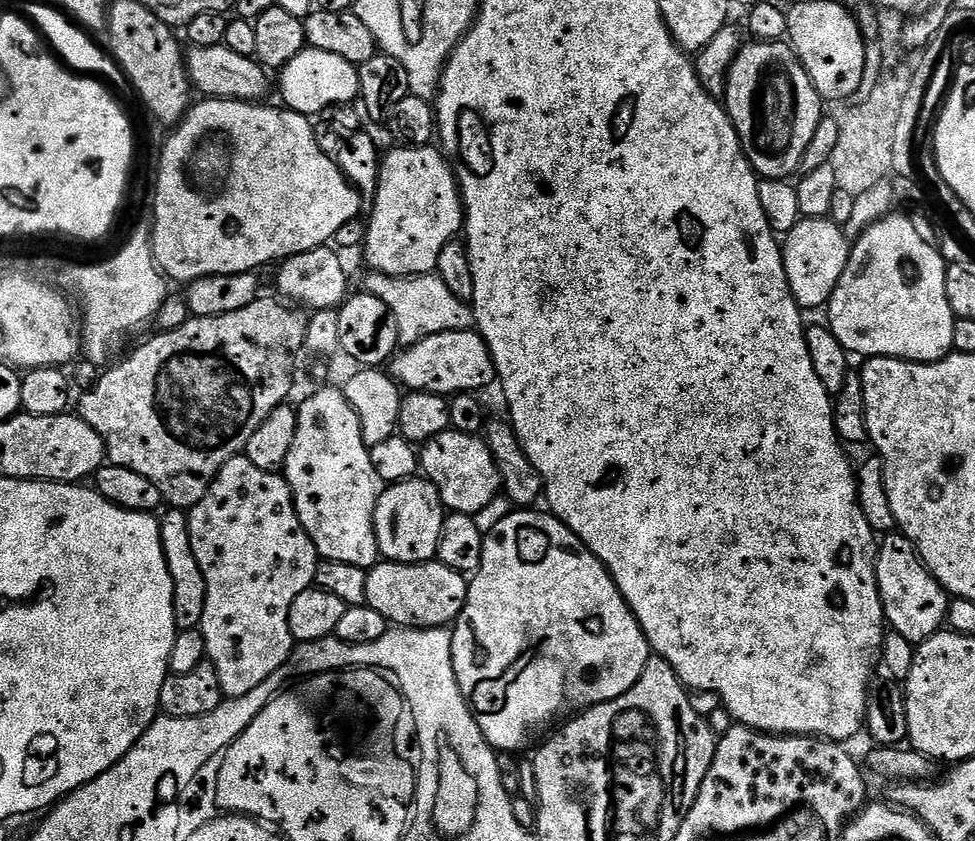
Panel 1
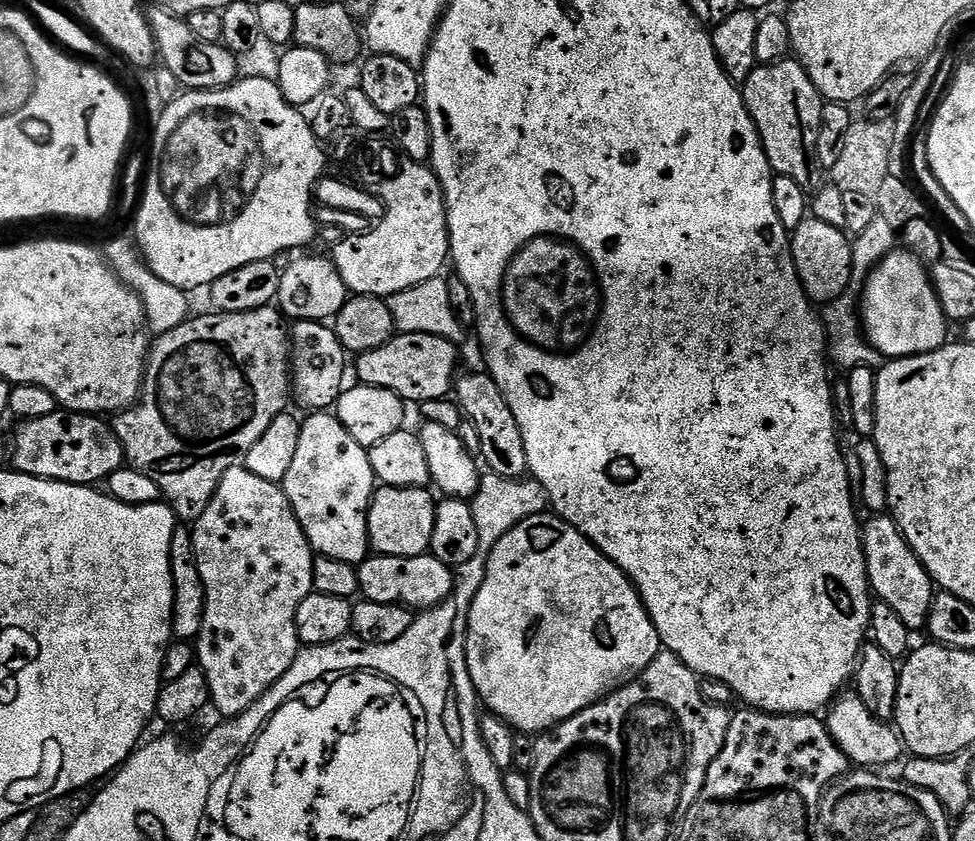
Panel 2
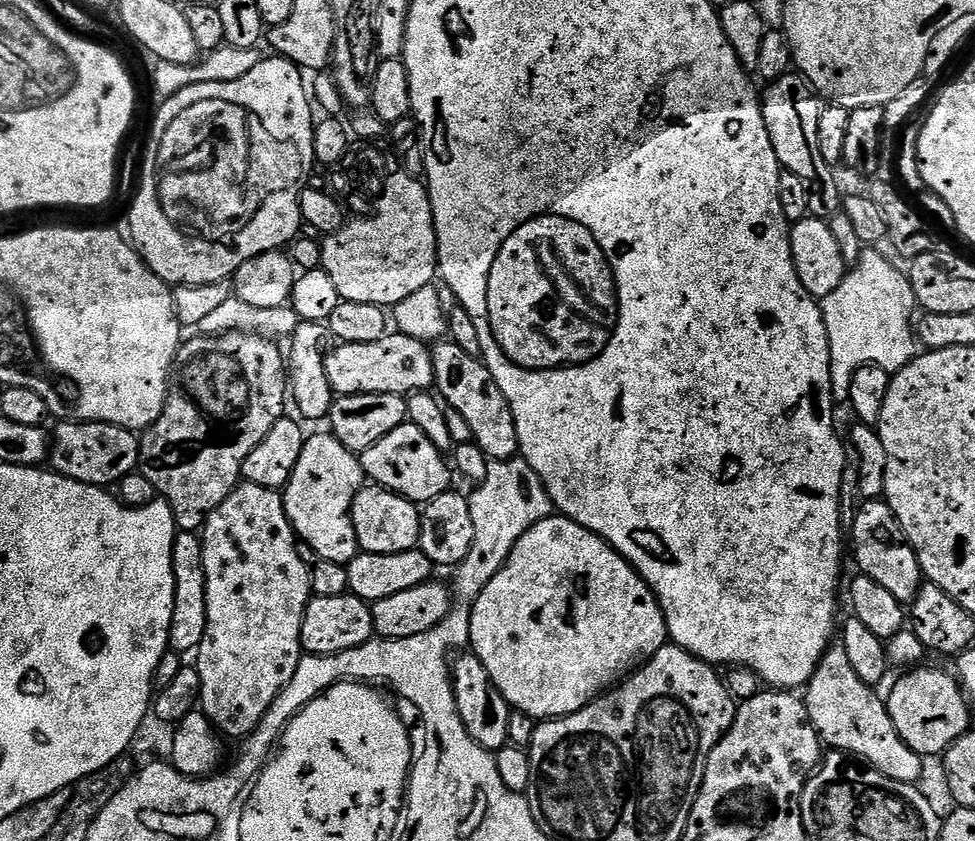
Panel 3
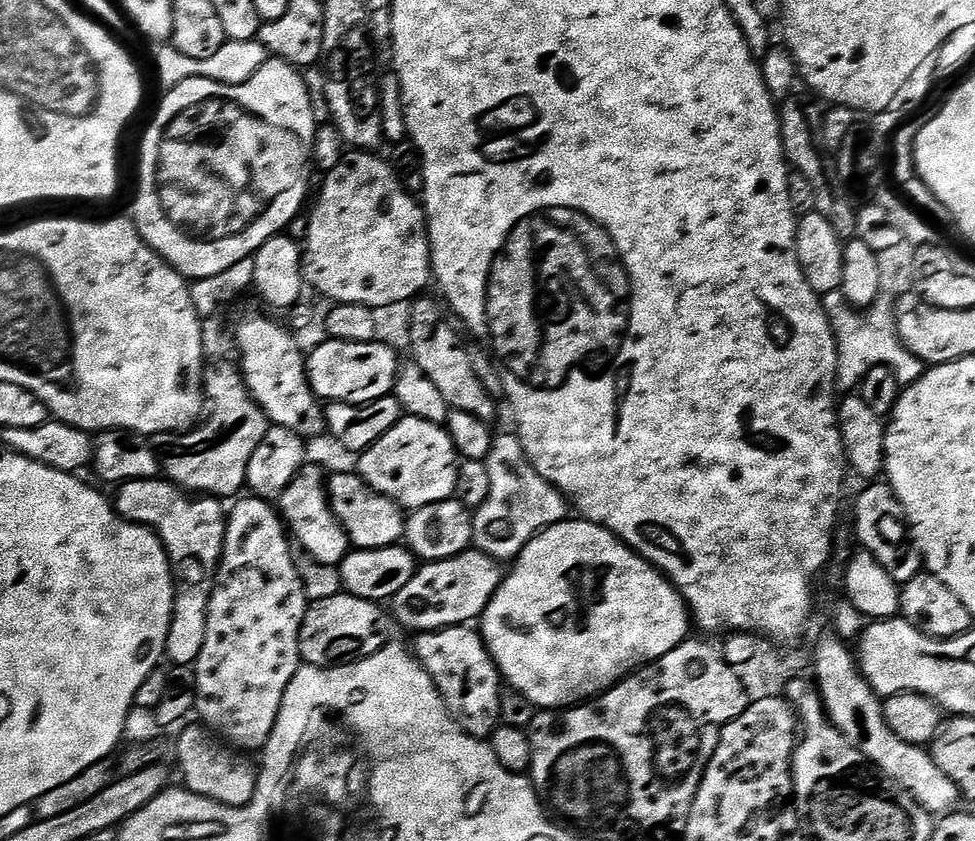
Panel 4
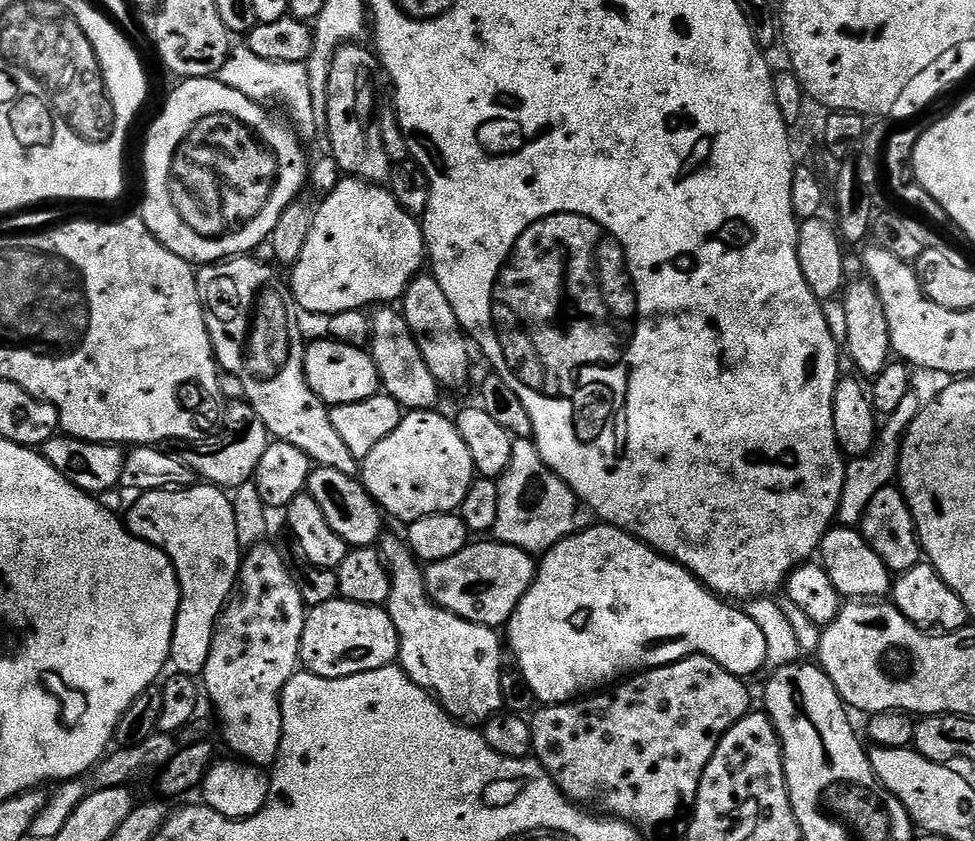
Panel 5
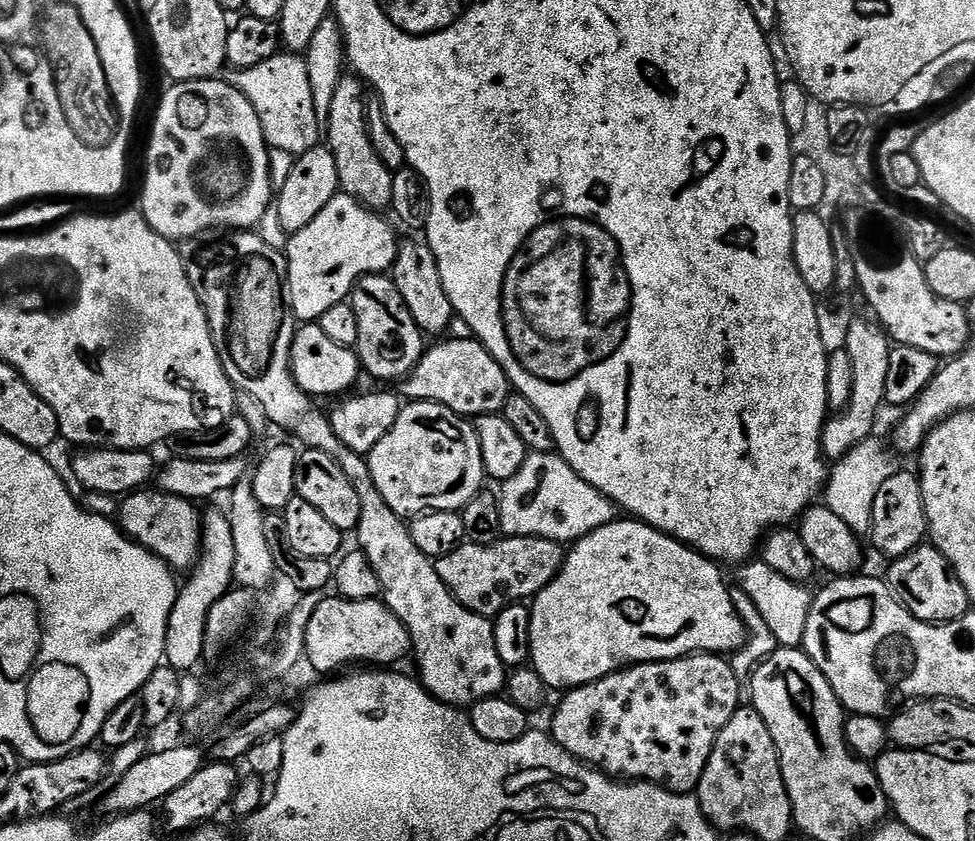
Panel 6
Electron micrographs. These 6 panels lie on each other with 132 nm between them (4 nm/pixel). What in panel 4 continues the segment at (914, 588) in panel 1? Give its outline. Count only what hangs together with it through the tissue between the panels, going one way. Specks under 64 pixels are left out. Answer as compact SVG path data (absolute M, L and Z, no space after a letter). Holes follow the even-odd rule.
M872 482L868 489L856 500L856 520L854 519L854 536L863 551L874 554L896 583L903 585L922 571L920 553L916 551L911 536L908 535L908 523L904 517L902 506L892 489L884 482Z

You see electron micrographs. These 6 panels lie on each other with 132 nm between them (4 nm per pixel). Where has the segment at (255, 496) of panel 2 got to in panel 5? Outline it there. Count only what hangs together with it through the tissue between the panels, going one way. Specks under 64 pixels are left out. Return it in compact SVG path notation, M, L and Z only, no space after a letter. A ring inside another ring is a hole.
M256 543L243 553L240 561L240 579L220 611L212 635L210 654L202 673L202 688L216 707L216 716L224 727L222 736L233 755L257 767L268 768L275 763L282 734L280 694L288 679L296 675L300 664L300 643L306 605L298 586L275 543Z

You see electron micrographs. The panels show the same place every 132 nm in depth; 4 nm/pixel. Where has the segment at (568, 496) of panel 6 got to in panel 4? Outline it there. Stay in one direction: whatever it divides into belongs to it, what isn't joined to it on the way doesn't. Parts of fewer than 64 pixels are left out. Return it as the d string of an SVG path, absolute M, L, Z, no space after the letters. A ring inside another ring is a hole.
M497 435L486 461L490 474L490 494L472 517L472 542L479 551L501 562L515 561L521 550L551 524L569 515L570 508L557 488L528 461L519 435Z

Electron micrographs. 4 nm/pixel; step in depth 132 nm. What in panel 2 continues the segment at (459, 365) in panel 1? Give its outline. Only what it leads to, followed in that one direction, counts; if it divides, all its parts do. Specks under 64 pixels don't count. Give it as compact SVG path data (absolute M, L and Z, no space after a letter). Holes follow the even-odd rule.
M402 332L393 335L378 350L359 353L355 357L355 379L362 384L390 390L405 402L416 400L417 405L425 404L428 400L442 400L453 391L458 375L456 348L453 341L441 336Z

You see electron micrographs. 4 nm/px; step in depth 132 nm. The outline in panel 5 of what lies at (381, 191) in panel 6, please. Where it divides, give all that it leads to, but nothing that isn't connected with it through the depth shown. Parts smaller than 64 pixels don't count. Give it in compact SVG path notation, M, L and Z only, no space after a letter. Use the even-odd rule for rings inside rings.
M360 42L341 43L328 63L330 156L336 160L339 171L349 177L384 182L387 181L393 161L386 154L386 146L382 146L378 123L378 57L371 47L364 46Z

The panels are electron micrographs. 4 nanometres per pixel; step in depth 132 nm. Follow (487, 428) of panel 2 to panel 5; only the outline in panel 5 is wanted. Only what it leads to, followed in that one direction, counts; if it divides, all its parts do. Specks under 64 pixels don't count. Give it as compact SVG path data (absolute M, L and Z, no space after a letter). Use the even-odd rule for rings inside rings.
M431 274L413 276L404 289L403 304L404 321L410 326L418 342L418 350L422 350L422 358L426 358L426 366L430 366L430 374L434 374L441 389L448 390L466 383L472 372L472 356L468 353L470 340L454 314L454 306L450 306L450 298L446 298L442 286L438 286L436 277Z

